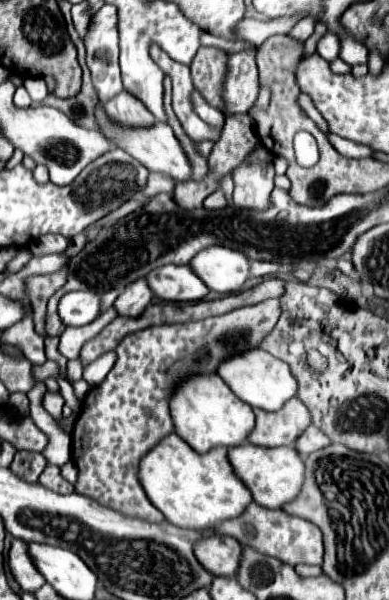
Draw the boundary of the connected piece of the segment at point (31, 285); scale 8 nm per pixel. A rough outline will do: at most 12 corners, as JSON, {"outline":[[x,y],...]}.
{"outline":[[68,267],[26,279],[36,331],[46,335],[48,299],[66,283]]}

